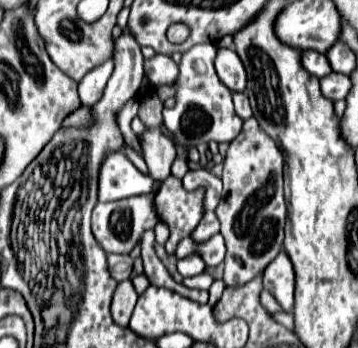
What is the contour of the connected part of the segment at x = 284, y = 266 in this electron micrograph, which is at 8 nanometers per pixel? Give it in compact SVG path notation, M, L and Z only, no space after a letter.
M281 251L263 271L263 285L279 301L283 311L291 313L294 307L295 273L291 259Z

